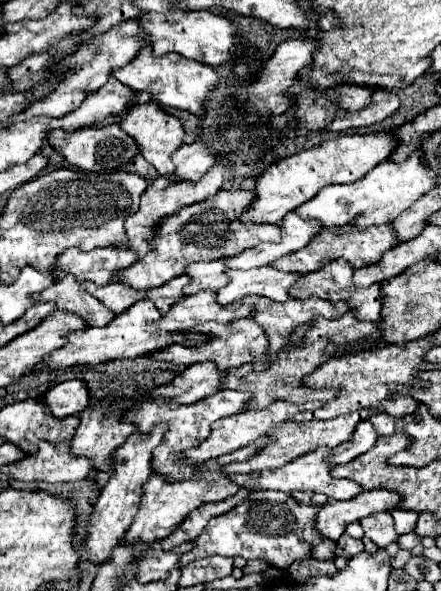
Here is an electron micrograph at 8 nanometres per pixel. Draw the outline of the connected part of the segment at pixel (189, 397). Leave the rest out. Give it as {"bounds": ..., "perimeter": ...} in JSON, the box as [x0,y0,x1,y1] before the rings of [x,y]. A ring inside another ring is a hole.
{"bounds":[151,362,225,404],"perimeter":[[[199,362],[183,370],[171,384],[161,386],[151,396],[171,398],[179,404],[191,404],[203,400],[205,396],[217,394],[221,390],[221,382],[225,378],[225,370],[219,370],[213,362]]]}

